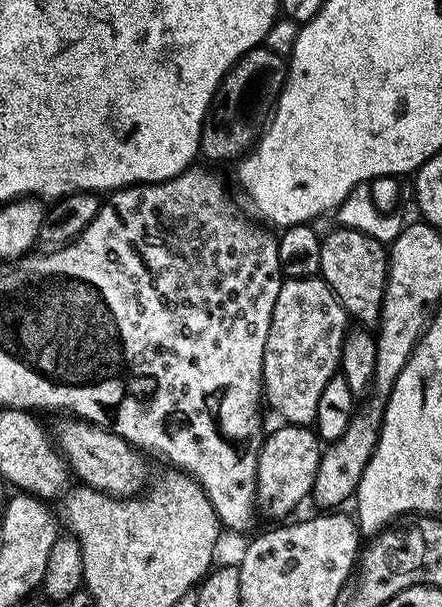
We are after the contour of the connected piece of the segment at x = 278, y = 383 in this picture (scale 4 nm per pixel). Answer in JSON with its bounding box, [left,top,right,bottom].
[263,277,349,425]

